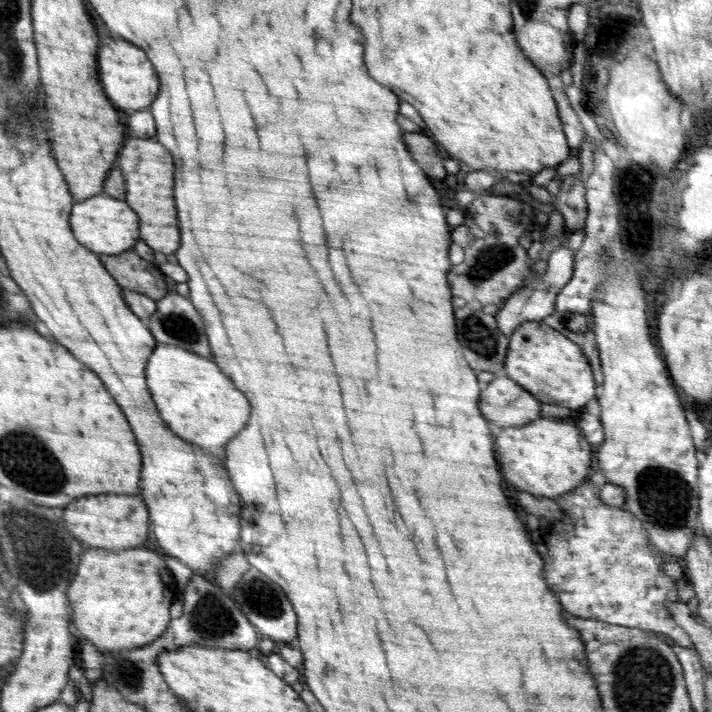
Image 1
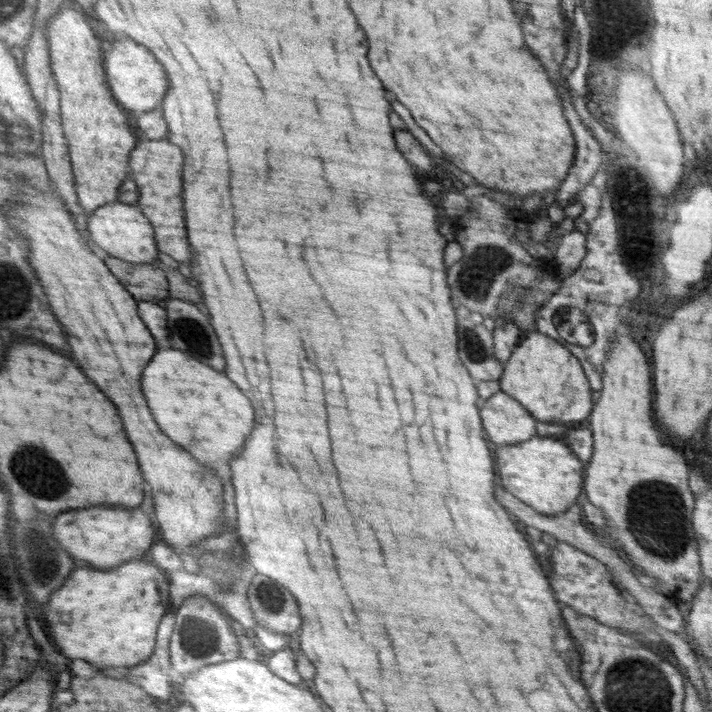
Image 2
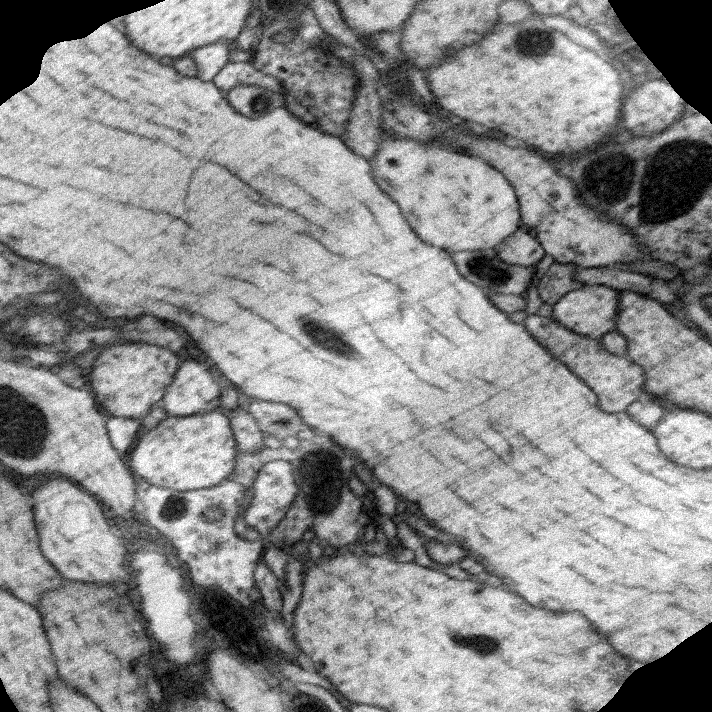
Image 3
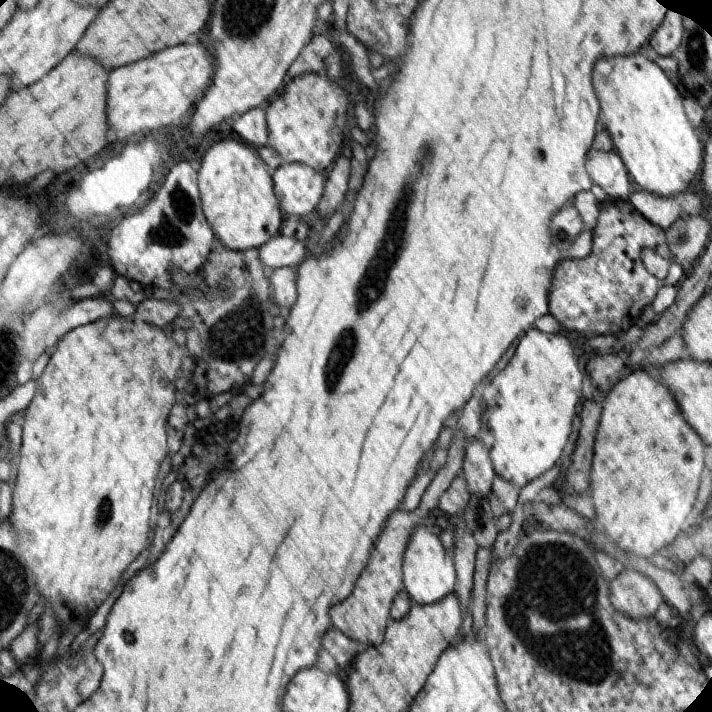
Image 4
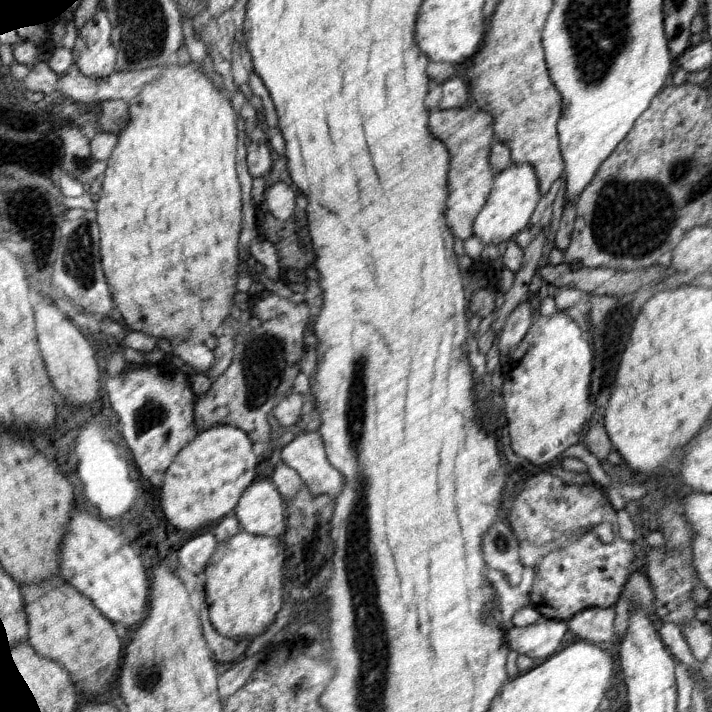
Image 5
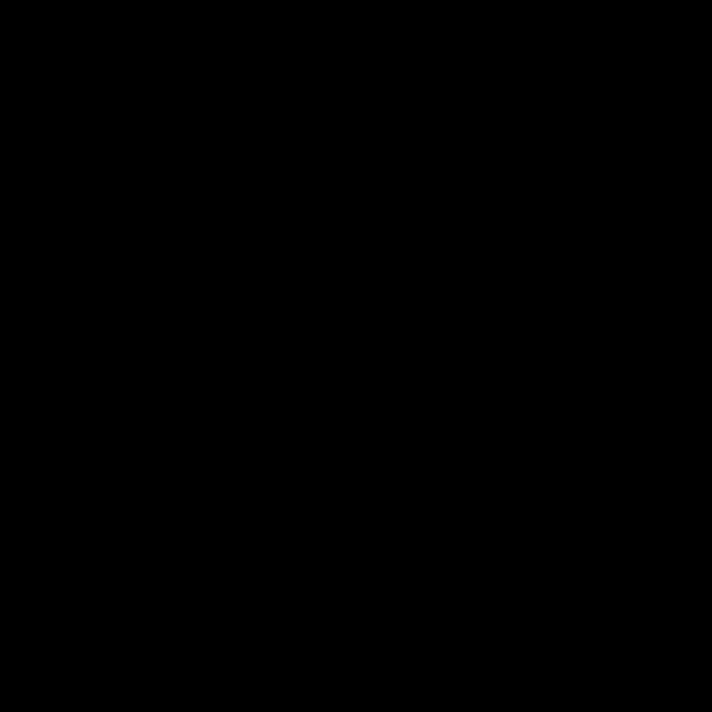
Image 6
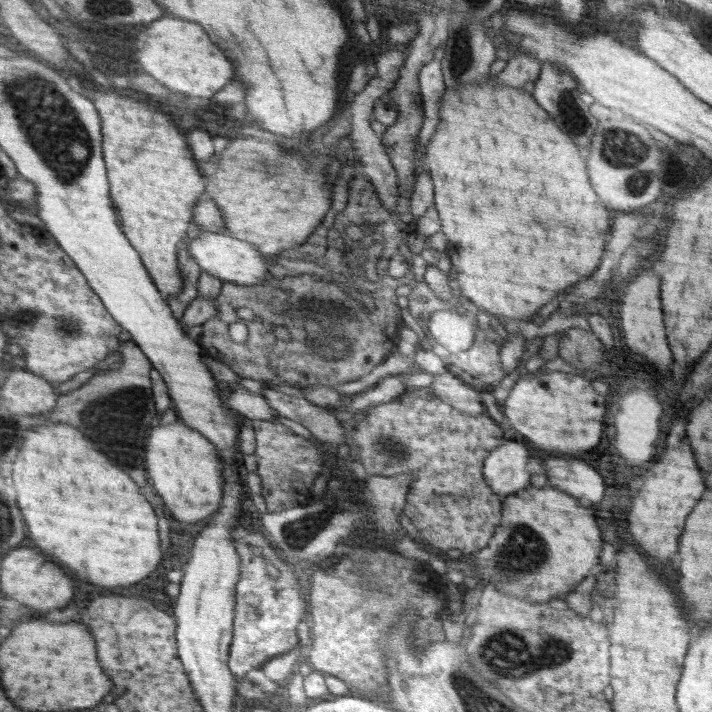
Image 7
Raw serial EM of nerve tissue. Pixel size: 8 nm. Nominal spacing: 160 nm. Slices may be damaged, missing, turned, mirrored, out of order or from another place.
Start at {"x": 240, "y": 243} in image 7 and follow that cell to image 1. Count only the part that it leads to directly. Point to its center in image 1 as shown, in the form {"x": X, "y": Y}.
{"x": 104, "y": 226}

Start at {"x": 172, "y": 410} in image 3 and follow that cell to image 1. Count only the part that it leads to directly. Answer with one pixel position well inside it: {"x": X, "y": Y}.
{"x": 505, "y": 402}

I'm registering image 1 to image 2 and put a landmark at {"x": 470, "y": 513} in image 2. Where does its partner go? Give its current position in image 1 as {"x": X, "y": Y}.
{"x": 466, "y": 512}

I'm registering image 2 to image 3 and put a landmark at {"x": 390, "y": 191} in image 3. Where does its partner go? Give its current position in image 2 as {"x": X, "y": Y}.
{"x": 245, "y": 457}

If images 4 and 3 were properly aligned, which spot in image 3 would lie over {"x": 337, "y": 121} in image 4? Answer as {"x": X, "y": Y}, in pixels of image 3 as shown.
{"x": 128, "y": 337}

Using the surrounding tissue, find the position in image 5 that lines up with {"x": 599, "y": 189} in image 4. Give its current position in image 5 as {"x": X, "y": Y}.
{"x": 540, "y": 611}

